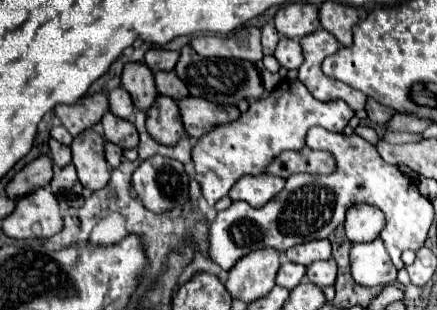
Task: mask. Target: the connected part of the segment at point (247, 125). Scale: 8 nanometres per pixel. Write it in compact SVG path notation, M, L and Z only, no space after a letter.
M284 79L268 97L256 99L250 103L250 109L242 113L236 121L218 125L214 131L198 139L192 149L192 161L196 169L196 181L200 183L202 197L208 205L214 205L218 199L228 195L230 187L242 175L260 175L268 167L268 161L286 149L300 151L304 147L306 131L314 125L320 125L328 131L342 131L348 121L354 117L354 111L340 99L318 101L300 81Z

